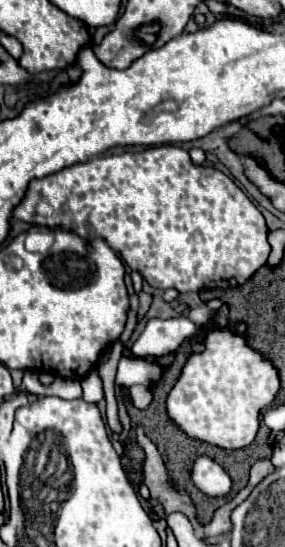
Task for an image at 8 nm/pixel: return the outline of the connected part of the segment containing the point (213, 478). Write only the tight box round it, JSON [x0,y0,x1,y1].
[192,457,230,497]

